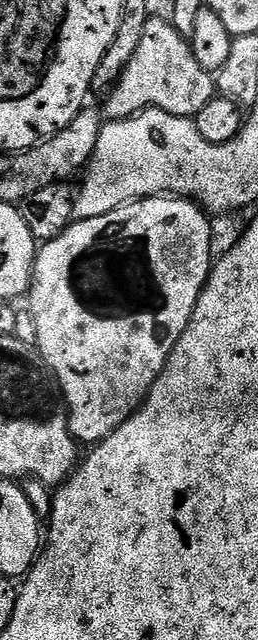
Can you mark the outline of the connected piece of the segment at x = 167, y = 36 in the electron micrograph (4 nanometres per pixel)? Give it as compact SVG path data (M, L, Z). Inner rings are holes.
M151 17L147 25L143 25L143 37L139 37L139 45L135 53L125 63L117 82L104 96L105 119L130 119L140 111L148 111L150 107L158 107L172 115L195 117L203 105L215 98L215 79L210 72L195 61L195 53L189 47L188 38L181 36L168 18Z

